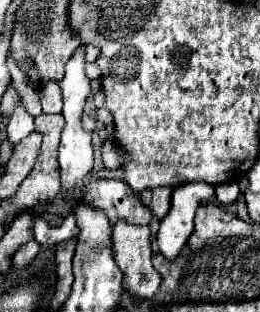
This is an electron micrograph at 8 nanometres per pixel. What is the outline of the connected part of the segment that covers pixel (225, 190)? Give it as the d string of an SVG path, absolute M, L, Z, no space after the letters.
M231 181L231 183L219 183L215 187L215 195L219 199L221 205L231 205L237 201L241 189L239 189L239 183L237 181Z

